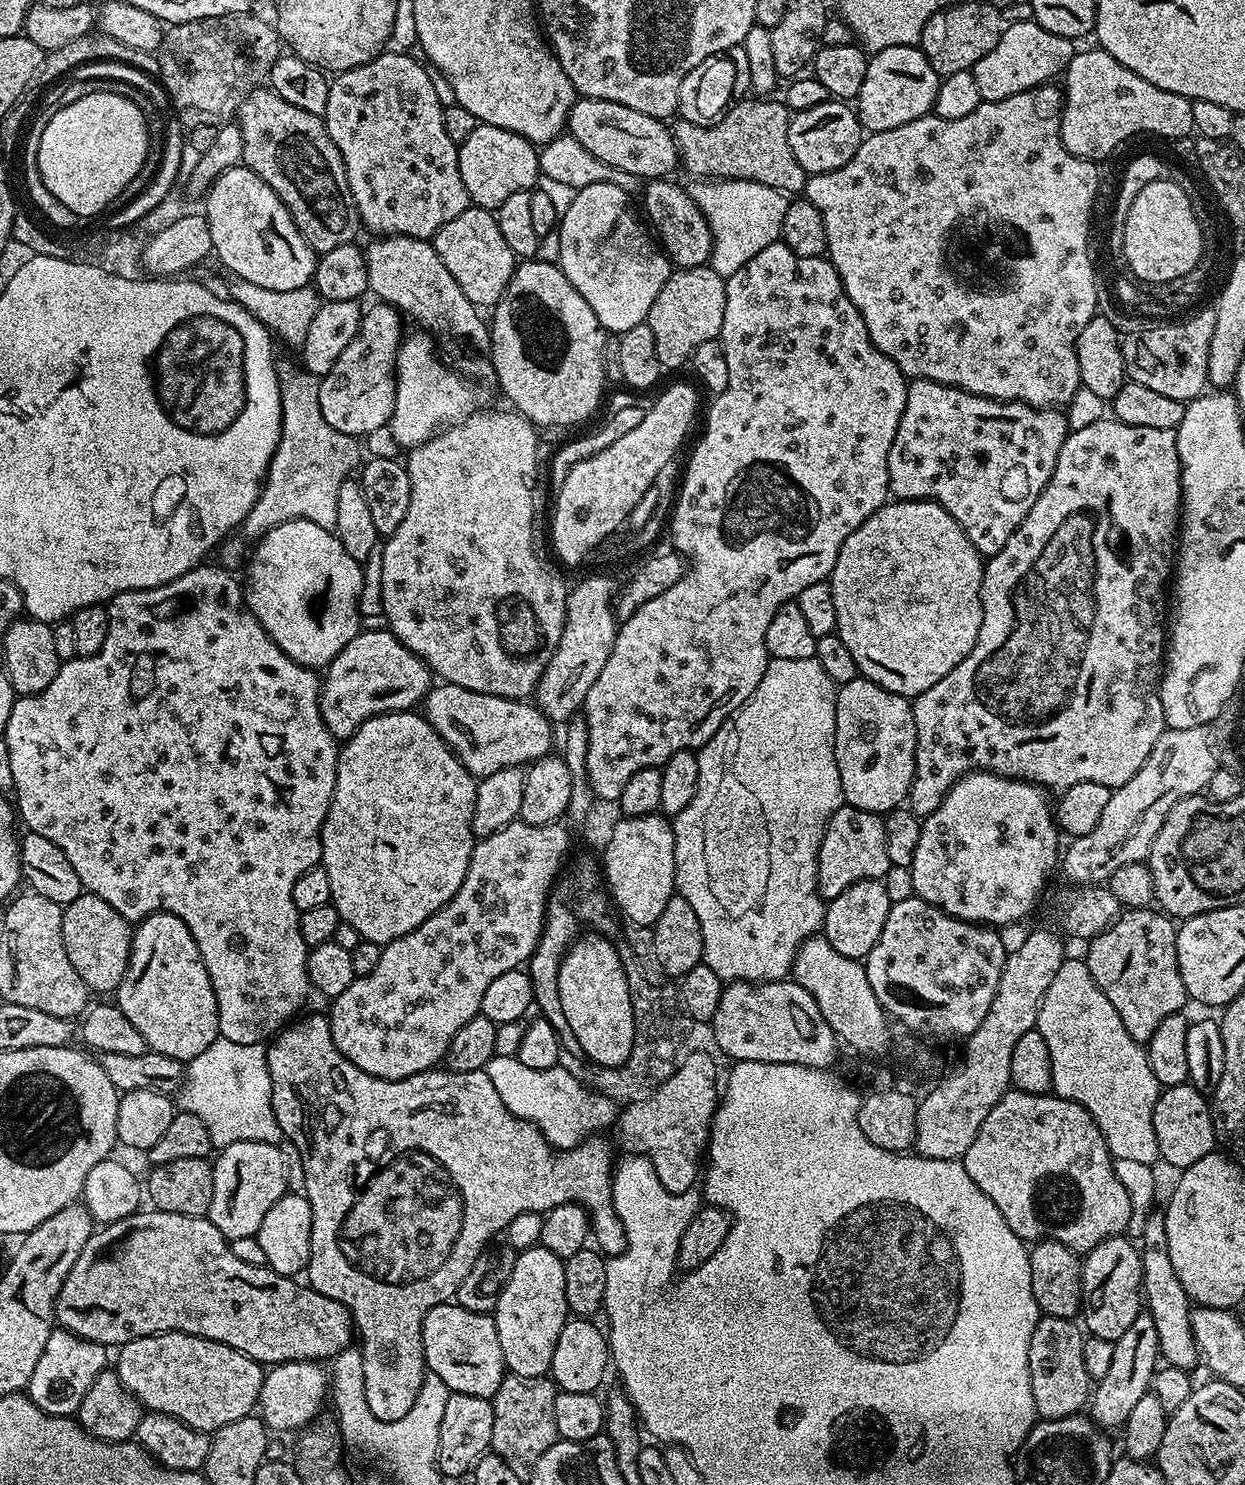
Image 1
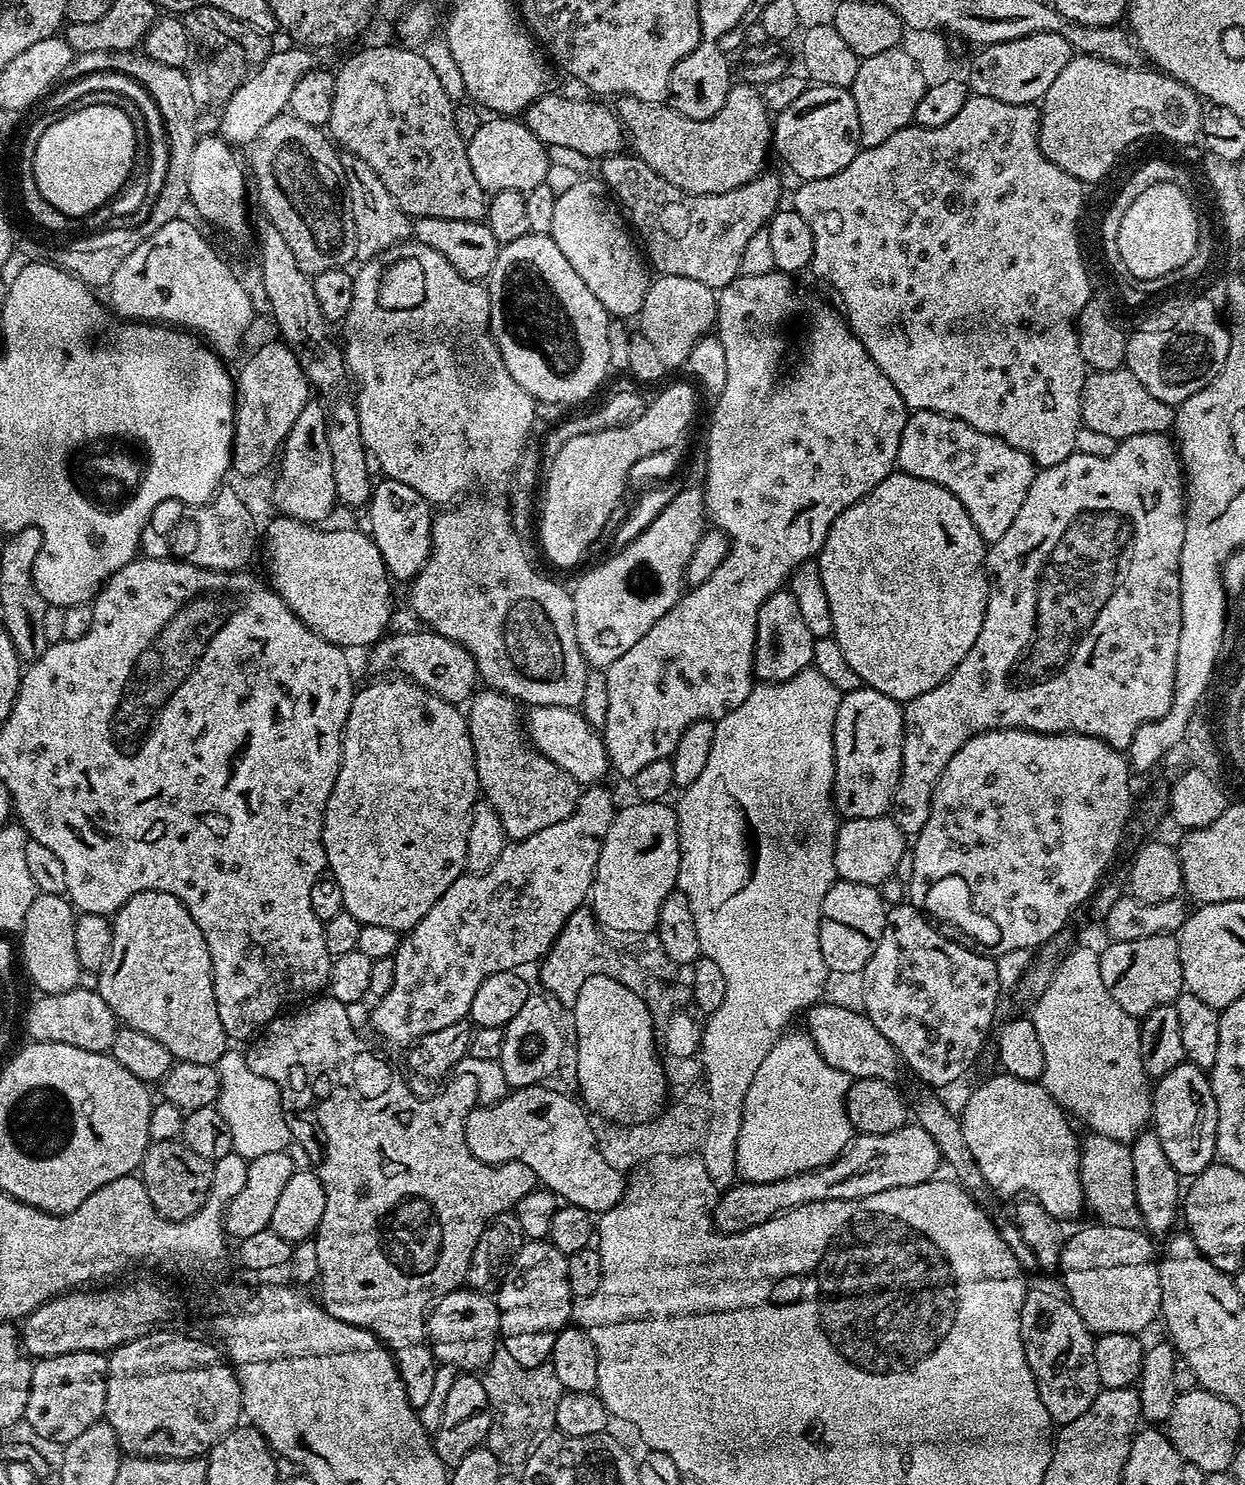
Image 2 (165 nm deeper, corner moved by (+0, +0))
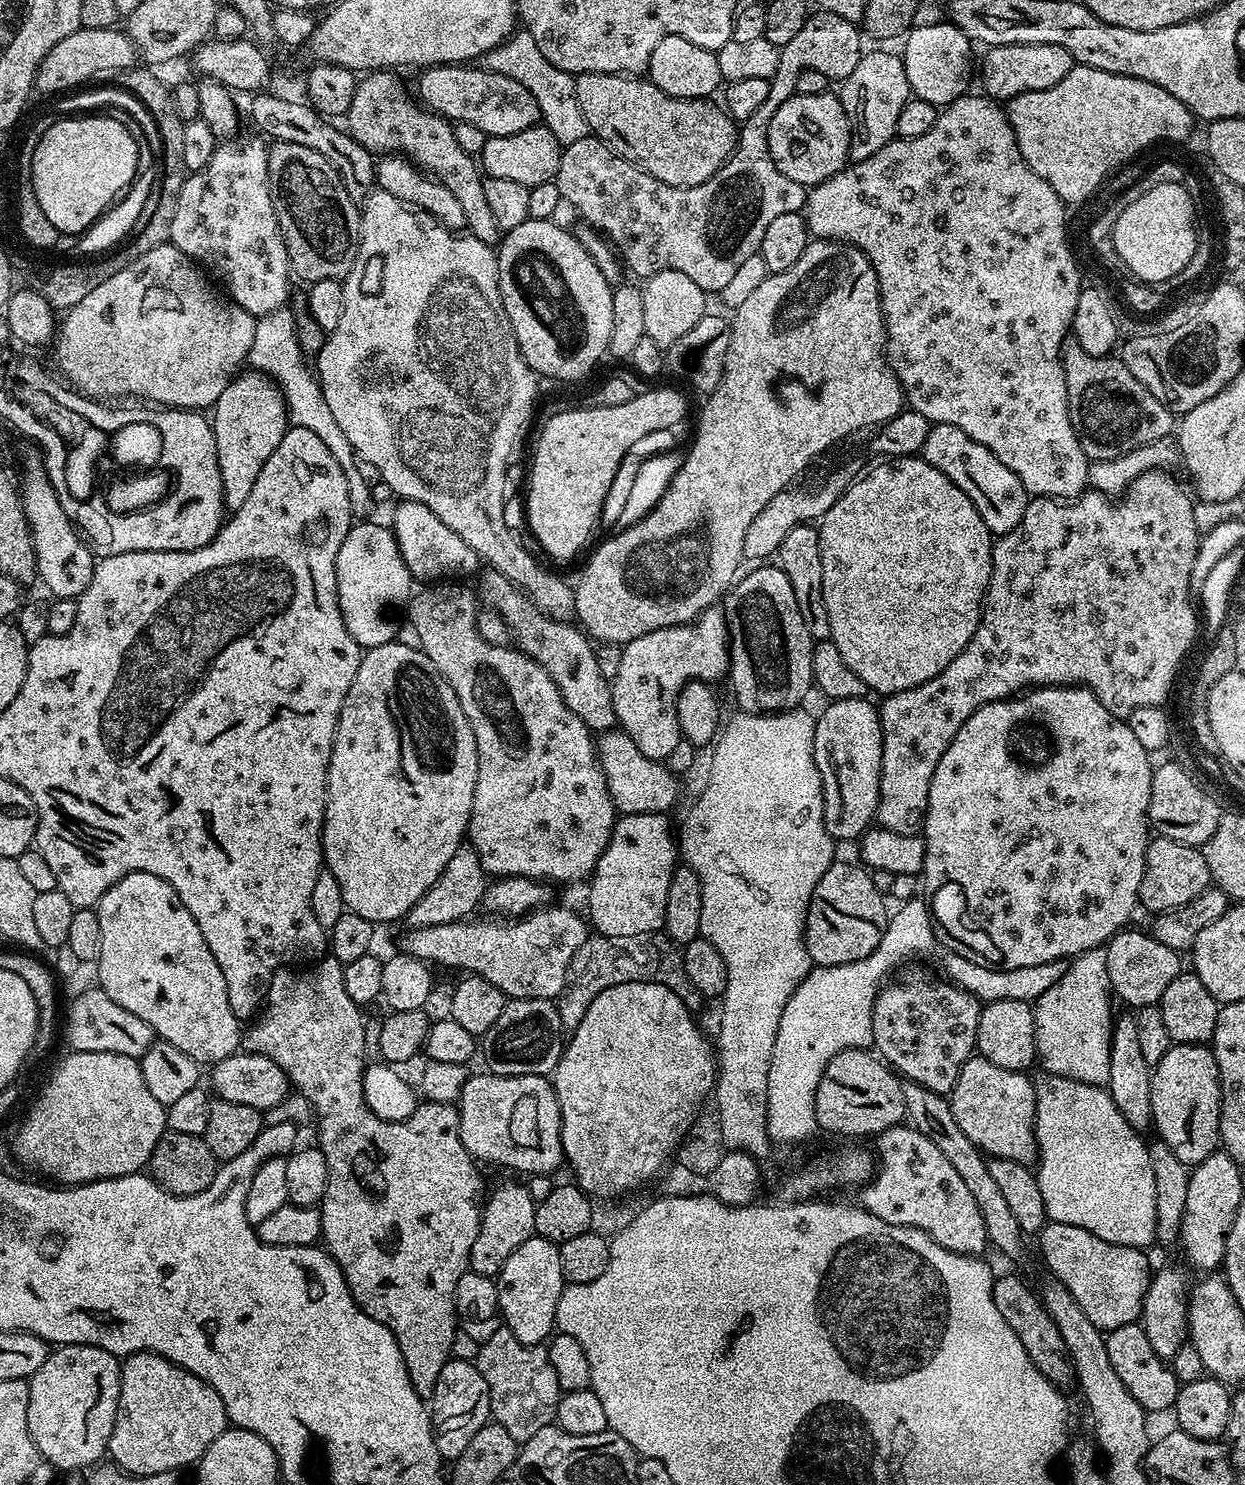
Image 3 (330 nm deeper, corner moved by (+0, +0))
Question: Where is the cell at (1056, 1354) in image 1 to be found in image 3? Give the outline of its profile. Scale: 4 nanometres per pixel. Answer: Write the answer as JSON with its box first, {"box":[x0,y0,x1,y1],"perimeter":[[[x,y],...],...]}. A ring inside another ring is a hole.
{"box":[992,1275,1074,1390],"perimeter":[[[1000,1275],[992,1281],[992,1293],[994,1306],[998,1306],[998,1314],[1002,1314],[1006,1326],[1010,1326],[1014,1334],[1018,1334],[1018,1342],[1022,1342],[1030,1362],[1038,1366],[1038,1370],[1051,1384],[1061,1390],[1067,1389],[1067,1384],[1071,1385],[1074,1380],[1072,1359],[1068,1356],[1066,1342],[1062,1342],[1062,1334],[1058,1334],[1058,1326],[1054,1326],[1054,1318],[1046,1314],[1039,1295],[1033,1289],[1031,1292],[1018,1277]]]}

